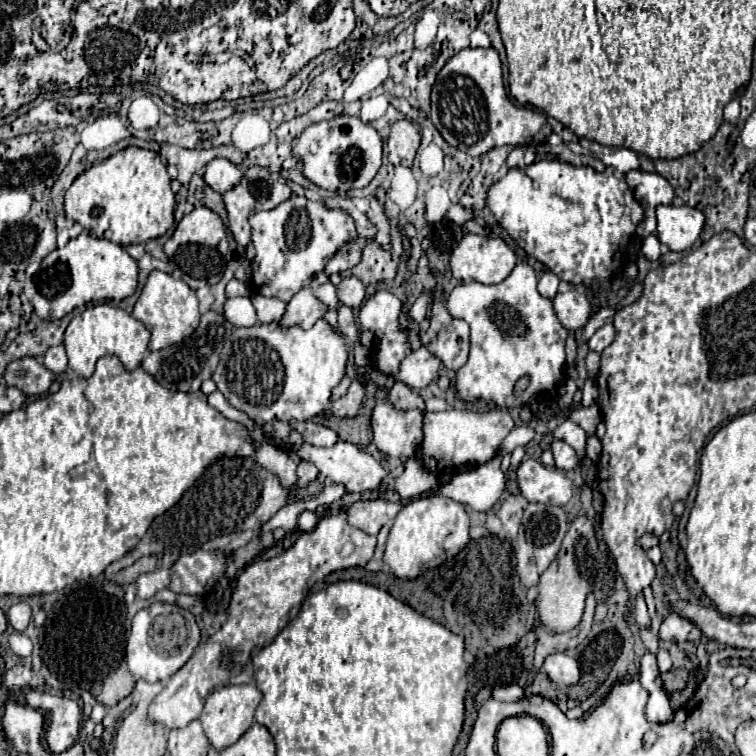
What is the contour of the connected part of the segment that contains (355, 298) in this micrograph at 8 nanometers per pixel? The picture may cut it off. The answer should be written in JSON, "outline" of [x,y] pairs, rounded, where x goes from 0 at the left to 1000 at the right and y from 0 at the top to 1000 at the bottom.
{"outline":[[[471,365],[452,368],[452,373],[444,378],[444,386],[450,399],[460,407],[474,407],[484,392],[484,381],[476,370],[471,370]]]}

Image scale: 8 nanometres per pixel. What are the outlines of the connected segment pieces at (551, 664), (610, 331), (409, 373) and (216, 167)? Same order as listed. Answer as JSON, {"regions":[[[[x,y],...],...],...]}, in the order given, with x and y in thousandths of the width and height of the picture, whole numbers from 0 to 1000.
{"regions":[[[[733,862],[728,868],[722,868],[717,886],[725,892],[725,897],[733,905],[741,907],[757,907],[765,902],[767,886],[765,886],[765,876],[751,868],[749,862]]],[[[811,427],[800,429],[780,447],[778,452],[779,462],[786,463],[786,466],[796,466],[812,450],[813,442],[815,437]]],[[[558,458],[532,476],[526,503],[542,513],[556,516],[579,500],[582,487],[582,476],[577,476],[577,471],[571,471],[571,466],[566,466],[566,460]]],[[[286,209],[280,214],[275,214],[272,228],[270,228],[270,241],[288,257],[302,254],[304,249],[310,249],[317,238],[320,238],[323,228],[307,217],[299,209]]]]}

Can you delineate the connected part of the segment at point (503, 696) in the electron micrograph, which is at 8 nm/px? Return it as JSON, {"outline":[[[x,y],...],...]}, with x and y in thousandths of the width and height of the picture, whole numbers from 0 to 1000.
{"outline":[[[675,905],[675,907],[661,907],[651,913],[651,923],[659,929],[683,929],[688,923],[693,923],[693,913],[685,905]]]}

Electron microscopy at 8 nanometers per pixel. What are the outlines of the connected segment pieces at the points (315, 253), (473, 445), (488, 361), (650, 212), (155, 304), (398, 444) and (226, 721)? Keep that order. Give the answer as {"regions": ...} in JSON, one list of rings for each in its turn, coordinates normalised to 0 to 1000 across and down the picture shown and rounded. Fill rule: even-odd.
{"regions":[[[[384,259],[376,270],[354,280],[339,280],[331,291],[333,320],[339,339],[333,344],[333,378],[347,392],[360,392],[381,399],[397,381],[410,373],[410,365],[426,360],[447,328],[471,315],[466,288],[452,278],[437,278],[429,267],[413,267],[402,259]]],[[[606,540],[587,542],[587,545],[563,545],[561,548],[561,582],[558,582],[558,593],[556,593],[558,614],[571,627],[585,627],[587,622],[606,619],[614,614],[643,614],[646,608],[651,608],[656,603],[664,582],[672,577],[672,571],[677,566],[680,566],[680,556],[672,548],[672,542],[667,542],[667,540],[648,540],[640,545],[606,542]]],[[[683,349],[677,362],[661,376],[643,378],[635,373],[619,373],[619,376],[603,378],[595,386],[593,402],[590,402],[593,413],[598,413],[598,418],[603,421],[611,421],[622,431],[624,466],[616,479],[616,529],[646,529],[656,537],[683,540],[683,537],[693,537],[698,526],[706,521],[720,521],[720,524],[730,521],[738,505],[746,500],[746,492],[743,492],[746,476],[749,476],[746,452],[751,447],[751,437],[741,429],[730,407],[730,397],[720,394],[709,384],[709,376],[712,370],[709,370],[709,360],[704,357],[704,352]],[[693,495],[701,497],[701,508],[696,519],[690,519],[688,524],[680,524],[680,508]]],[[[833,225],[828,230],[828,241],[836,249],[847,272],[852,275],[852,291],[847,291],[841,302],[841,315],[849,317],[868,304],[868,272],[886,270],[892,262],[892,251],[873,230],[860,230],[849,225]]],[[[204,357],[196,365],[196,373],[188,381],[188,389],[175,410],[175,418],[185,423],[201,442],[198,458],[196,458],[198,463],[217,463],[233,452],[241,452],[262,434],[262,426],[265,426],[262,397],[259,397],[257,384],[246,373],[230,370],[225,362],[217,362],[209,357]]],[[[500,532],[492,545],[495,587],[511,603],[540,606],[550,601],[558,582],[558,545],[524,542],[519,534]]],[[[317,905],[317,907],[296,907],[283,913],[270,931],[265,955],[270,960],[270,968],[278,979],[278,984],[286,992],[296,992],[307,987],[336,955],[336,942],[341,931],[347,929],[347,915],[339,910],[339,905]]]]}

